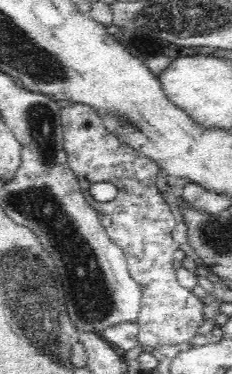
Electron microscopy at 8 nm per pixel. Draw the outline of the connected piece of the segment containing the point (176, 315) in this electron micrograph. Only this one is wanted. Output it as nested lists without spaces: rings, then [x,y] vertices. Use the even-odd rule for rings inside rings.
[[[72,103],[61,108],[60,115],[68,165],[78,179],[85,200],[100,214],[100,223],[106,233],[124,252],[130,275],[140,286],[141,309],[136,321],[139,324],[139,343],[150,350],[156,345],[190,341],[208,319],[204,314],[206,305],[202,298],[180,286],[176,278],[173,260],[180,243],[172,237],[176,217],[156,187],[156,177],[162,172],[160,166],[111,135],[92,107]],[[104,181],[116,185],[118,193],[111,201],[98,202],[89,192],[90,185]]]

